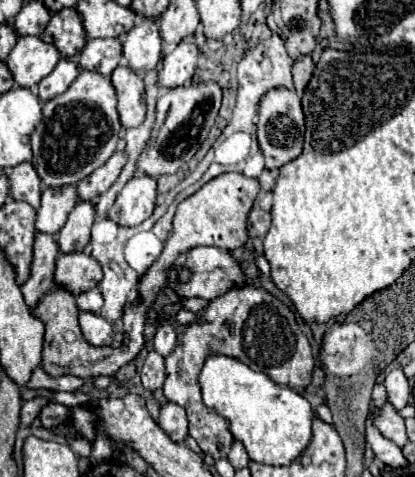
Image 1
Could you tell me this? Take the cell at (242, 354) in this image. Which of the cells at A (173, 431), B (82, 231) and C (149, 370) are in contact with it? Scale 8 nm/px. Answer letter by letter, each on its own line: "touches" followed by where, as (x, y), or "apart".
A: touches (185, 413)
B: apart
C: touches (165, 373)

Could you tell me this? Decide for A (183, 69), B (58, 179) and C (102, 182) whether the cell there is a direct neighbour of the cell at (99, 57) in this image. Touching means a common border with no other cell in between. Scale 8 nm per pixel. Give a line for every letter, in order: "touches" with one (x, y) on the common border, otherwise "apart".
A: apart
B: touches (96, 72)
C: apart

